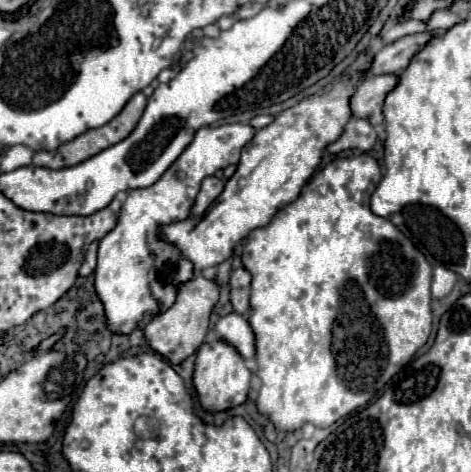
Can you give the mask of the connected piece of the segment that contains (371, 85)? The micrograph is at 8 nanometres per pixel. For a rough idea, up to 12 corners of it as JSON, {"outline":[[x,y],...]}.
{"outline":[[399,73],[369,75],[351,97],[353,117],[381,125]]}

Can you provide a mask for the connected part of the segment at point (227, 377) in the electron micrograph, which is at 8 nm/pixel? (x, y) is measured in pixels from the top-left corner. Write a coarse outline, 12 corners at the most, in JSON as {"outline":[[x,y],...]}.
{"outline":[[229,343],[199,347],[193,387],[205,411],[247,401],[251,371]]}

